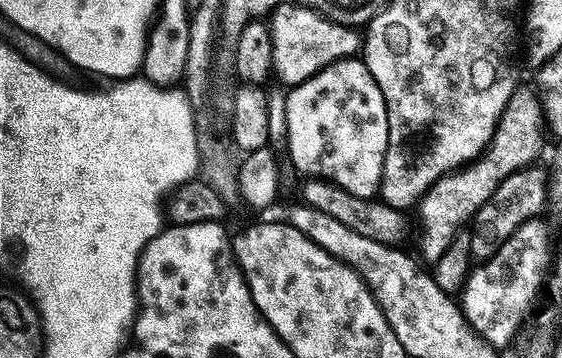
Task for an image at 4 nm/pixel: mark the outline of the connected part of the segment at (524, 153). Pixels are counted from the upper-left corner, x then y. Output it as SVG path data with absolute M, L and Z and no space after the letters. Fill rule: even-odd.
M516 88L501 115L495 134L491 136L491 144L471 164L437 179L428 187L427 194L419 198L417 210L419 221L423 224L424 262L433 263L441 259L445 247L453 243L453 239L491 198L493 191L497 191L501 182L518 169L526 169L534 162L531 160L538 155L539 144L545 134L545 110L540 94L532 89Z

